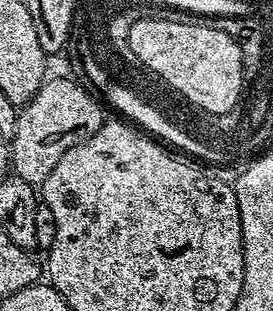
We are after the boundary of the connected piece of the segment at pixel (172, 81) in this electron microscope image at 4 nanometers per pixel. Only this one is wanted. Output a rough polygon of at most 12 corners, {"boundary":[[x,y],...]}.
{"boundary":[[140,16],[130,56],[204,114],[243,96],[214,24]]}

